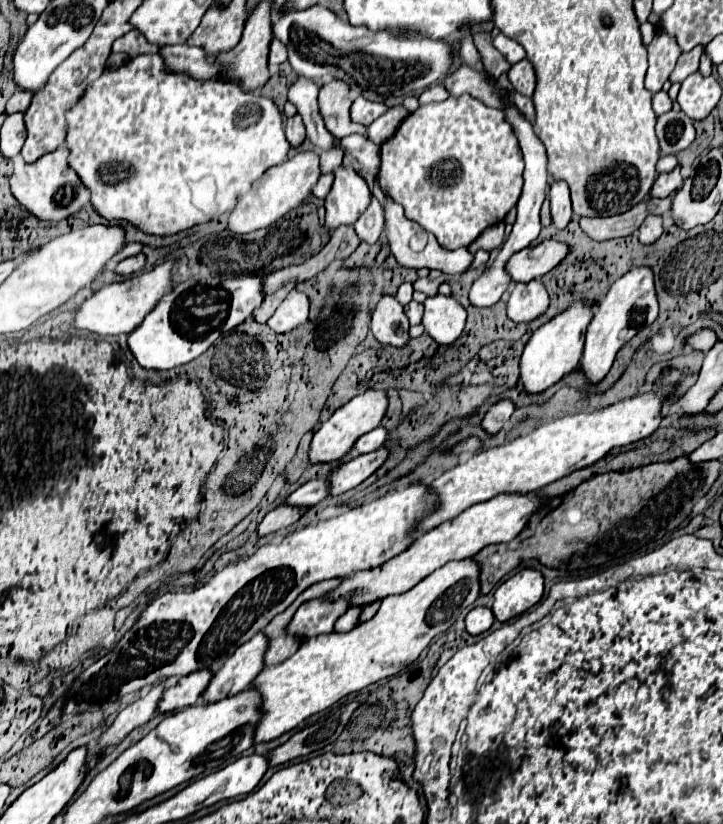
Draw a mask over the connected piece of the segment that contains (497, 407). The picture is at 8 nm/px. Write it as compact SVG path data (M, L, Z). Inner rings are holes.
M502 400L502 402L494 404L494 406L490 408L490 412L486 414L486 418L482 420L484 432L490 434L490 436L498 434L498 432L504 428L504 424L510 420L512 412L514 412L514 404L512 404L510 400Z

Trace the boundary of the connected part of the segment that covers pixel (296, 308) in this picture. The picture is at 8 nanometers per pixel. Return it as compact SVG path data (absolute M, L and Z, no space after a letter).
M292 290L266 324L280 334L304 324L306 320L308 320L308 298L302 292Z

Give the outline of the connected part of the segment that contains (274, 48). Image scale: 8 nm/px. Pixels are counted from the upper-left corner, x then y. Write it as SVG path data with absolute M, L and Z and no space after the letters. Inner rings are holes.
M272 40L270 44L270 66L278 68L282 62L286 62L286 52L284 52L284 44L280 44L280 40Z

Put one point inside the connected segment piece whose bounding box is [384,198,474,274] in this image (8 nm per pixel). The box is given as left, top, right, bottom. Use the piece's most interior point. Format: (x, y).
(413, 247)

